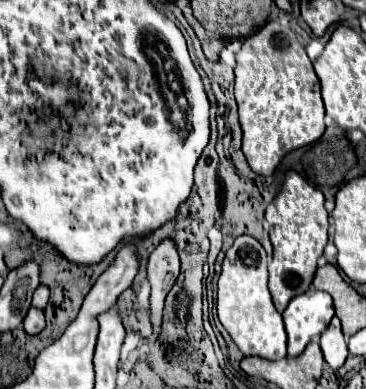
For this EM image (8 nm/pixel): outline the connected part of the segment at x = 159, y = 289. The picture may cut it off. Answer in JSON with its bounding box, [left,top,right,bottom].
[147,237,179,333]

